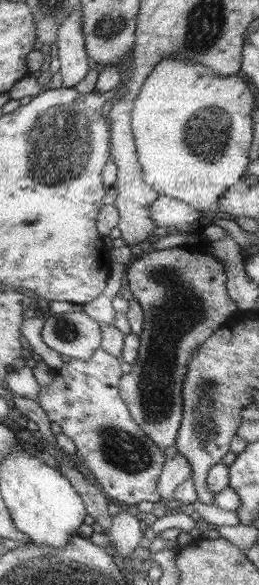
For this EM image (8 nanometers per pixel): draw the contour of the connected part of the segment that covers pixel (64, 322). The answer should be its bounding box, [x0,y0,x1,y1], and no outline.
[42,311,103,360]

